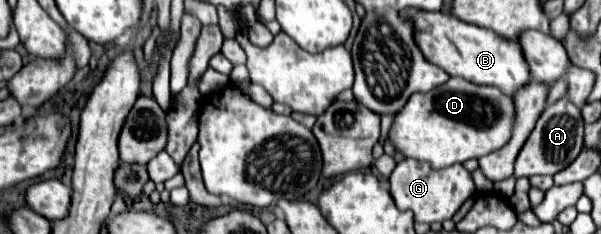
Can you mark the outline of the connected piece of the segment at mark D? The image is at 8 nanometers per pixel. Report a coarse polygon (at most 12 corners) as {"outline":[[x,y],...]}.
{"outline":[[450,78],[410,96],[390,140],[448,168],[502,148],[500,88]]}

